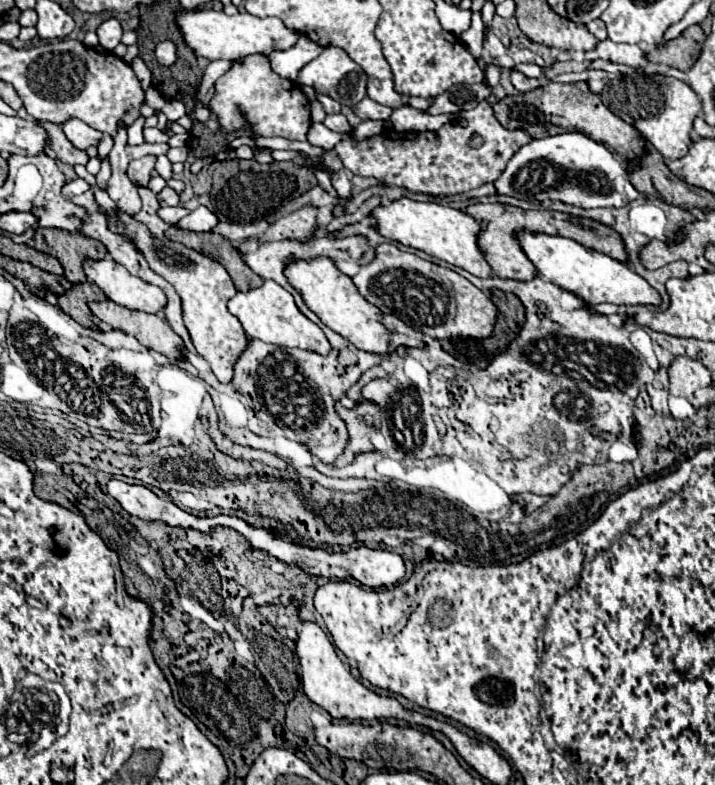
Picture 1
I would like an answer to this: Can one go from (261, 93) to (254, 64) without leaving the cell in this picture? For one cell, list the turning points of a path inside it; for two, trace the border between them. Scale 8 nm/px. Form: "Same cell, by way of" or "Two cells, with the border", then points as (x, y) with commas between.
Same cell, by way of (253, 79)

